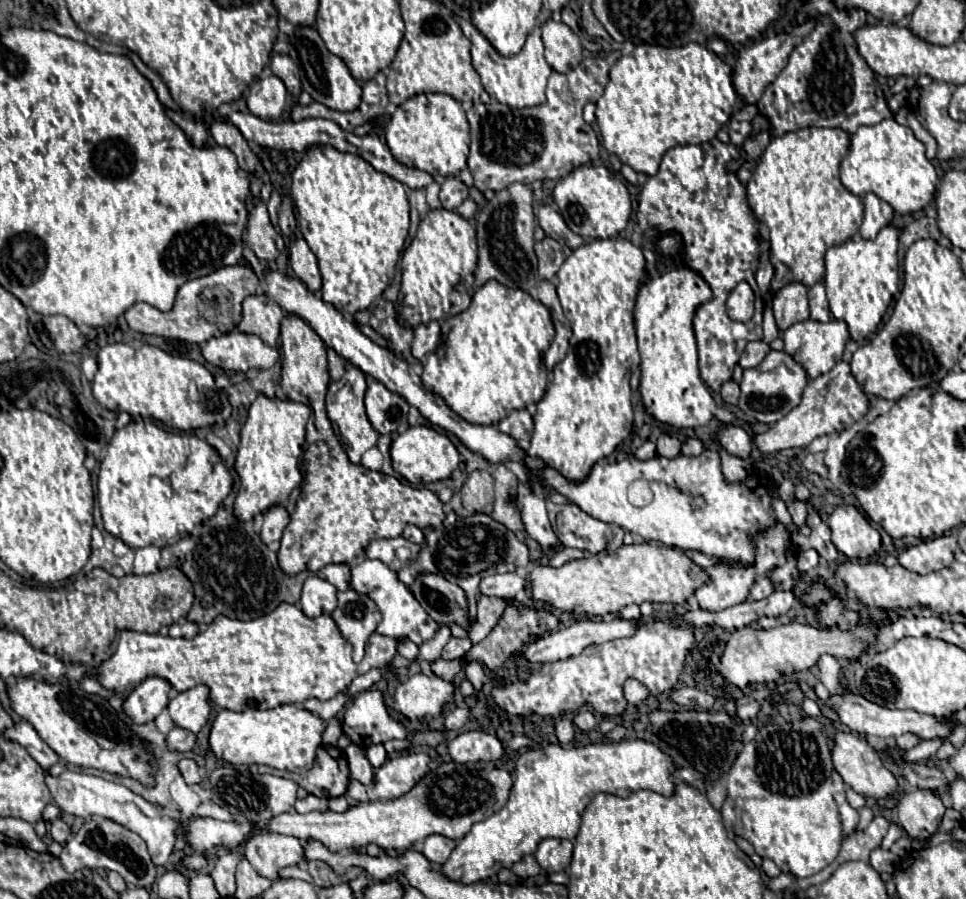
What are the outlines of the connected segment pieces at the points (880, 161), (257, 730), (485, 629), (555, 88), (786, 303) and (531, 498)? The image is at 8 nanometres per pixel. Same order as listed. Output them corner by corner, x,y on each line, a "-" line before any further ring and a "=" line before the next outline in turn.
893,117
873,127
859,127
859,131
851,135
849,155
841,161
841,183
853,195
863,197
875,193
901,215
927,207
935,195
937,181
937,171
925,157
925,145
915,139
909,127
899,125
=
249,703
243,711
221,709
211,725
209,749
217,759
233,765
269,765
281,771
307,773
315,759
315,751
321,745
325,721
301,709
297,705
279,705
275,709
257,709
257,703
=
481,597
477,603
477,621
469,629
469,639
473,643
479,643
489,635
489,631
497,625
497,621
503,615
507,601
505,599
491,599
491,597
=
613,51
607,57
587,57
583,63
575,69
571,69
567,75
551,73
547,83
547,101
539,107
527,107
527,109
511,109
507,105
501,105
497,101
489,105
473,105
467,111
467,121
471,125
471,143
469,143
469,159
467,167
475,179
475,187
479,191
491,189
501,191
513,183
525,183
531,185
535,179
551,179
559,181
561,177
569,175
575,167
587,165
599,157
599,139
589,123
583,121
583,107
587,101
597,101
599,95
603,95
603,89
607,85
607,71
611,69
611,63
615,63
621,57
620,51
=
789,283
781,287
773,297
773,315
781,331
793,323
805,321
809,317
807,287
803,283
=
527,493
521,499
521,519
523,519
527,535
531,539
535,539
541,547
557,545
559,539
557,539
555,531
551,531
545,499
537,497
535,493

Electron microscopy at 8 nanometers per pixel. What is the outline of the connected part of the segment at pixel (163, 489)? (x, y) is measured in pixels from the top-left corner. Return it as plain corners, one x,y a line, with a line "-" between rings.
131,421
129,425
117,429
107,445
105,457
101,459
99,479
97,479
97,501
101,495
101,515
103,527
113,537
121,539
131,549
155,545
165,547
187,537
195,525
217,513
221,501
229,495
233,479
217,455
217,451
193,433
177,433
159,427
153,421

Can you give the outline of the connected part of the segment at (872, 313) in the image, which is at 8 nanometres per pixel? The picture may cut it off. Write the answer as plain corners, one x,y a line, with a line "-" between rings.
891,225
879,231
871,241
853,237
843,245
827,249
825,255
825,289
829,299
831,315
845,321
849,327
851,341
863,341
869,333
877,331
893,295
899,291
899,271
897,271
897,239
899,231

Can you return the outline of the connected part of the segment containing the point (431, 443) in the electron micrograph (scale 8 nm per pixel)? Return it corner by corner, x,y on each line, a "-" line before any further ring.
417,425
417,427
409,427
405,433
397,435
393,439
391,445
391,459
393,459
393,469
407,479
413,485
419,483
431,483
431,481
441,481
441,479
449,479
451,473
459,467
461,457
457,447
451,443
451,439
439,431
435,431
433,427
425,427
425,425

